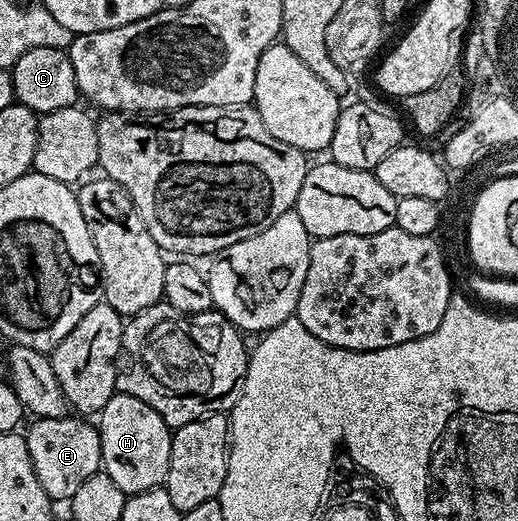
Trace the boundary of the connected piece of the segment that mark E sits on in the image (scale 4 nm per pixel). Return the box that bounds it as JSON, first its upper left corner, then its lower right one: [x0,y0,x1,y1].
[24,415,101,502]

